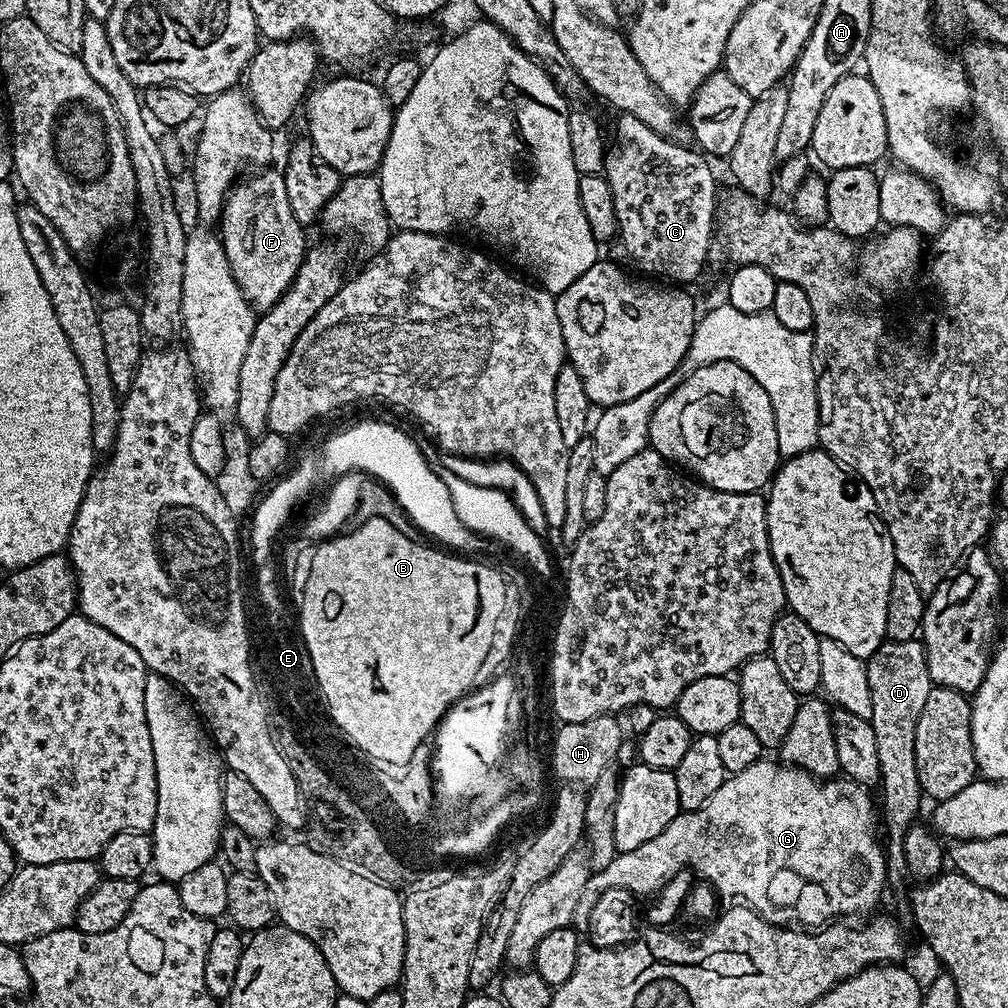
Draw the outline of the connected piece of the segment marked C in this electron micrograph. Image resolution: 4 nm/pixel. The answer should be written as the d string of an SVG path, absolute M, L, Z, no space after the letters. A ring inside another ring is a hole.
M620 114L615 118L616 133L613 134L612 140L610 136L602 175L610 186L610 192L614 194L614 245L616 244L617 254L621 256L619 259L629 260L637 268L635 271L645 277L688 286L684 284L699 278L700 271L708 260L708 243L711 242L712 236L714 240L718 195L716 176L707 164L709 161L699 151L691 147L683 148L680 144L671 144L673 141L669 137L659 136L654 130L650 130L650 126L646 126L646 122L638 122L634 114Z

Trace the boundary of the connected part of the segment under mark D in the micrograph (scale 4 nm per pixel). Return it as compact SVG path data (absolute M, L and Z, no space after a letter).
M919 639L898 642L888 640L880 645L880 649L866 662L868 665L868 681L870 682L870 698L874 702L872 711L872 725L874 726L874 739L878 742L878 766L880 767L880 800L884 803L882 808L882 824L888 827L888 836L892 842L903 841L908 829L917 823L920 812L922 793L918 782L918 762L914 754L914 738L918 730L918 718L922 714L922 706L926 697L930 695L933 682L926 666L926 654L923 643Z

